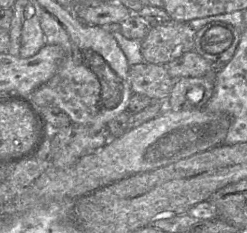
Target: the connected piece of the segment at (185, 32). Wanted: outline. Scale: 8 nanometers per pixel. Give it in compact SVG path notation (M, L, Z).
M170 19L150 28L141 42L141 54L148 63L165 65L194 50L195 34L189 23Z

